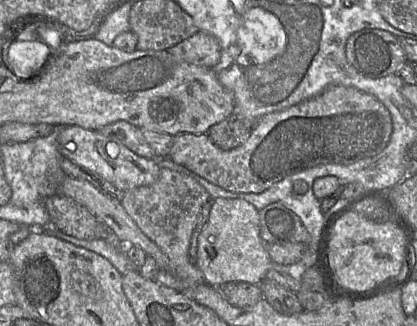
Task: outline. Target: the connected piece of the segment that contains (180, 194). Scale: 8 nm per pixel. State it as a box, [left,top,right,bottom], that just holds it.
[121,168,212,290]

